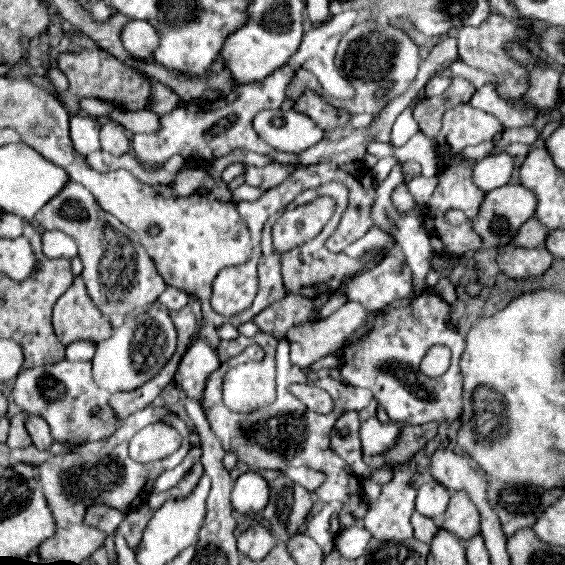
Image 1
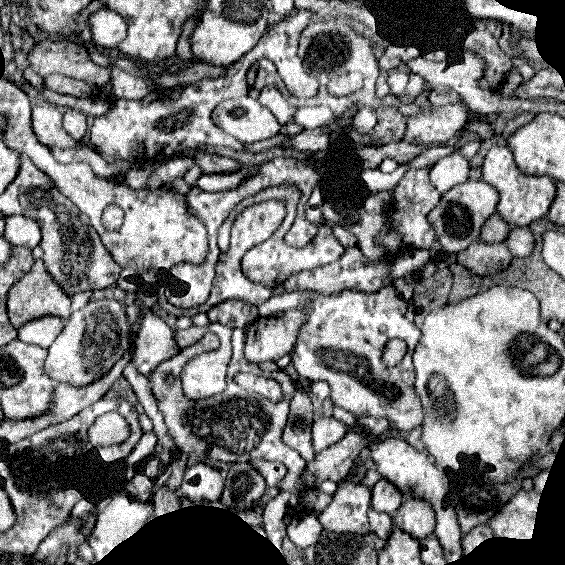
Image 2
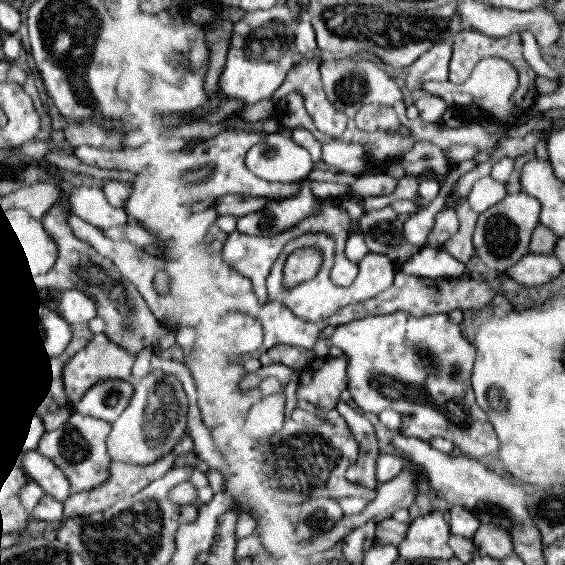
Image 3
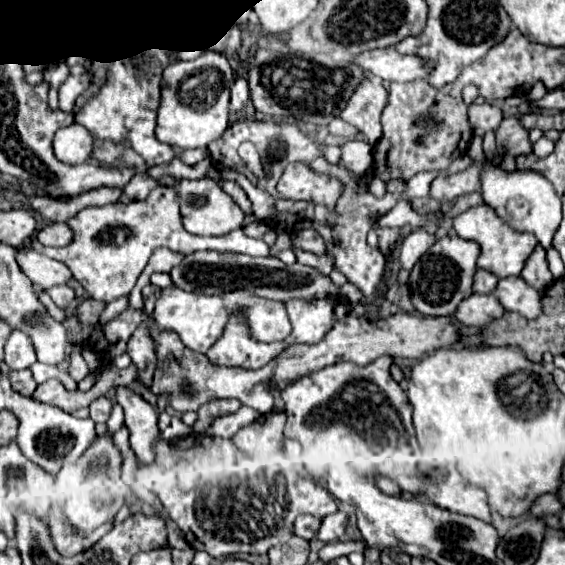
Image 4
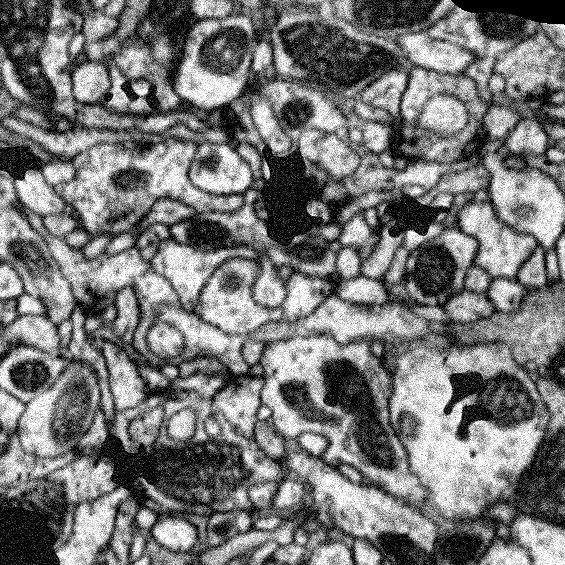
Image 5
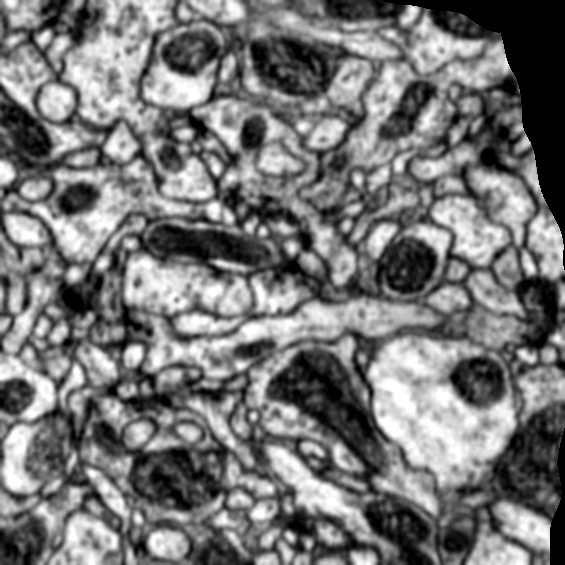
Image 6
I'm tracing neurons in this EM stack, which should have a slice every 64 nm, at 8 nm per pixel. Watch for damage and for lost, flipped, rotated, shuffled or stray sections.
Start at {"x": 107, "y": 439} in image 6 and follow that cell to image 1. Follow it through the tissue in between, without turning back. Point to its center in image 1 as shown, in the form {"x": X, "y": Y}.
{"x": 286, "y": 434}

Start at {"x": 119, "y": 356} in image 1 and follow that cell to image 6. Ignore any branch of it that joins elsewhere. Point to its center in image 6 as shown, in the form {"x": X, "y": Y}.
{"x": 34, "y": 453}

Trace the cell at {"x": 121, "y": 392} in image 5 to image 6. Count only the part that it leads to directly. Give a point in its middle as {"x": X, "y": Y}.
{"x": 102, "y": 370}

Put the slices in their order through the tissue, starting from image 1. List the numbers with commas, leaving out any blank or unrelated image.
1, 2, 3, 5, 4, 6

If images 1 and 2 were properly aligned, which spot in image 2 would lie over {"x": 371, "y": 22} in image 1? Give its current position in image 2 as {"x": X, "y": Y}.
{"x": 334, "y": 15}

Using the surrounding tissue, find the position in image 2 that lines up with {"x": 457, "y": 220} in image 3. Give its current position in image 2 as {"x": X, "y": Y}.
{"x": 415, "y": 199}

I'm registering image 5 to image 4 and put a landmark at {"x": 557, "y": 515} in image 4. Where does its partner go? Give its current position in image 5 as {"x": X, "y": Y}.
{"x": 504, "y": 520}

